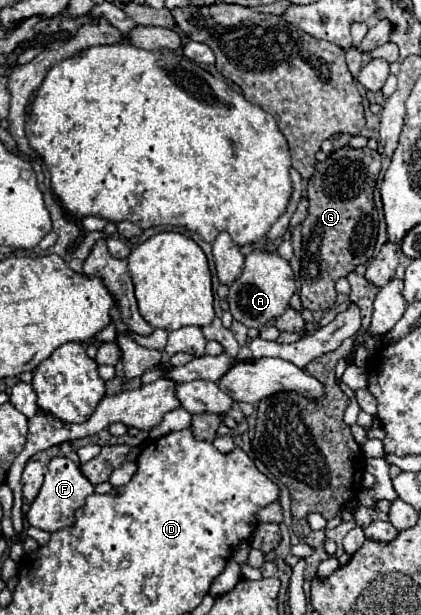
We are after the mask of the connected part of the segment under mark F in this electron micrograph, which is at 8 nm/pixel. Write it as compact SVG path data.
M52 458L48 464L48 472L44 476L44 484L42 484L36 500L32 502L26 518L28 518L30 526L34 526L34 528L40 528L44 532L56 532L56 530L72 524L74 510L80 508L84 504L86 496L90 496L92 492L94 492L94 486L82 476L78 464L74 464L68 458Z

